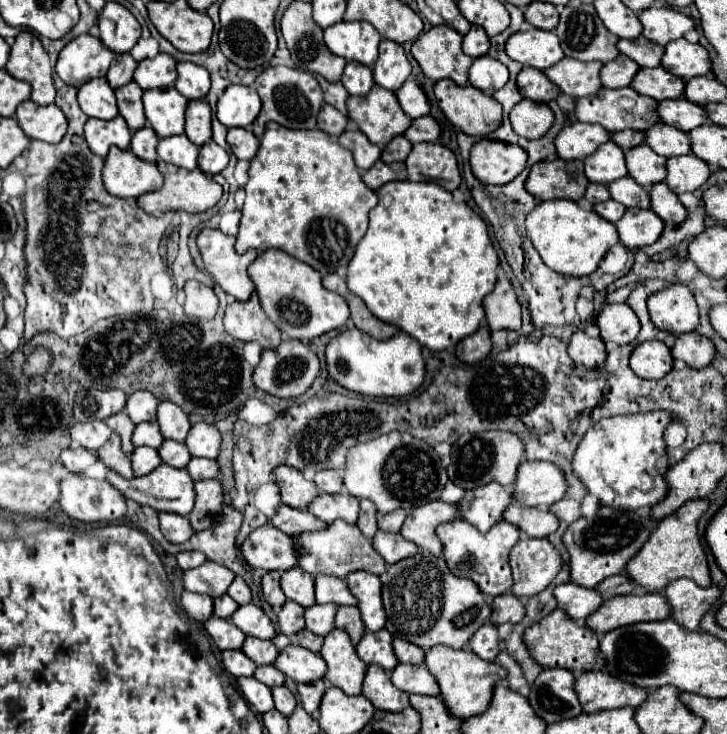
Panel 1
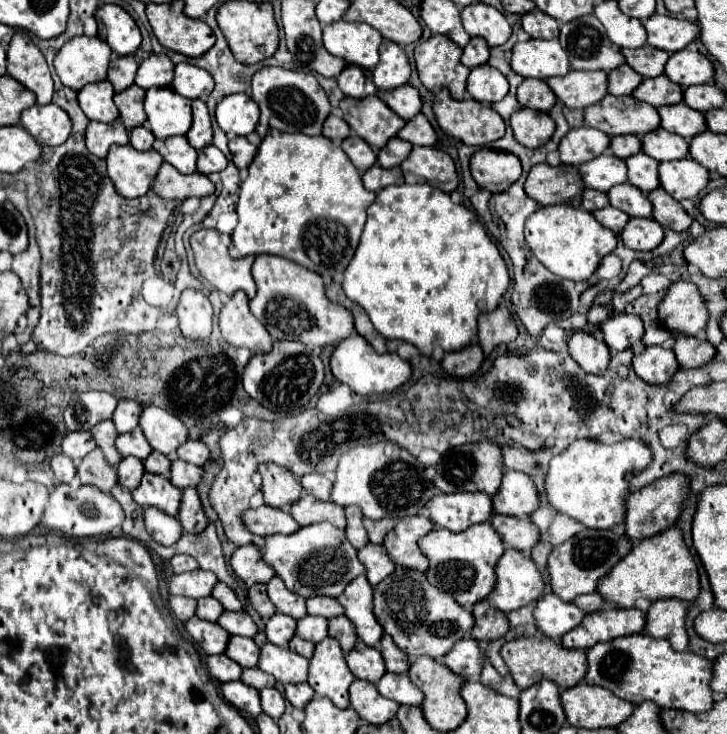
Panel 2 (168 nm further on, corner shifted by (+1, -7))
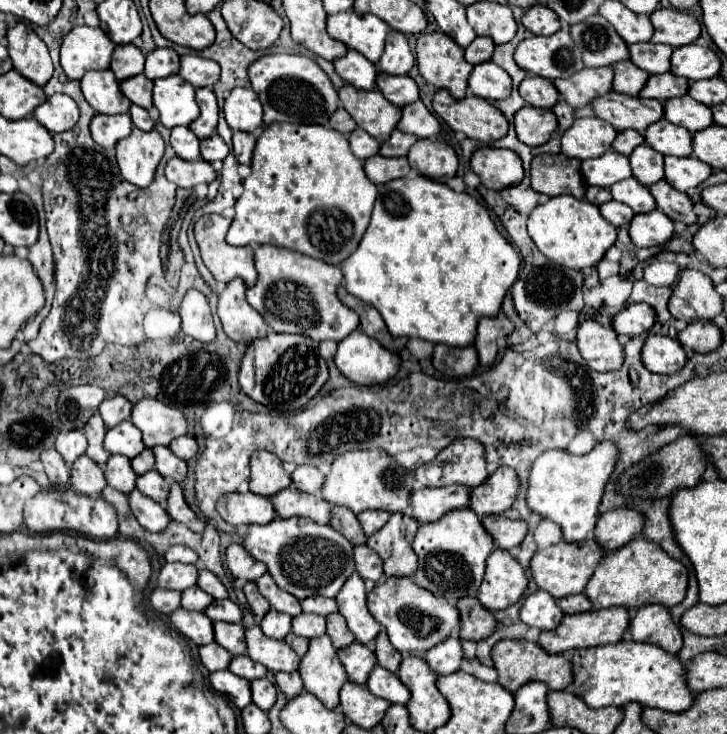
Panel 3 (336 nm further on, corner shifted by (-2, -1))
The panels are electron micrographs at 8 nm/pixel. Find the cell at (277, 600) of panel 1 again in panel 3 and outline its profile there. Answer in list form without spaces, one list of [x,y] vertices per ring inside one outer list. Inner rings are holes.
[[[246,582],[244,594],[246,594],[246,600],[248,600],[250,608],[252,608],[252,614],[254,614],[256,622],[260,622],[266,616],[266,612],[270,610],[270,602],[260,594],[256,582]]]

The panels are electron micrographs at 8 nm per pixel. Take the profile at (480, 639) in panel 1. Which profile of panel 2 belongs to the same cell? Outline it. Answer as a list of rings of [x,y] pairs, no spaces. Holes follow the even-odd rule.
[[[473,638],[459,640],[451,650],[449,656],[443,658],[443,664],[463,680],[479,680],[481,674],[481,652]]]

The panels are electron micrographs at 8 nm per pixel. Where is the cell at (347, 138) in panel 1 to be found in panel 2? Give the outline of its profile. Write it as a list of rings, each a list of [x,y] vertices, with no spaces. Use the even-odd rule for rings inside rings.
[[[351,134],[351,136],[341,144],[341,148],[345,150],[345,154],[349,156],[349,160],[351,160],[361,172],[365,172],[367,168],[371,168],[371,166],[377,162],[377,154],[371,150],[371,146],[369,146],[363,138],[359,138],[359,136],[355,136],[355,134]]]

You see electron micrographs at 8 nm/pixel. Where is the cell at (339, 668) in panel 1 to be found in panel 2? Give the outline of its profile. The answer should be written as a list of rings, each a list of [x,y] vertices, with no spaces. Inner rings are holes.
[[[325,638],[315,646],[315,652],[309,660],[309,678],[307,684],[319,694],[329,698],[337,708],[349,706],[349,684],[353,674],[345,664],[341,646],[333,638]]]

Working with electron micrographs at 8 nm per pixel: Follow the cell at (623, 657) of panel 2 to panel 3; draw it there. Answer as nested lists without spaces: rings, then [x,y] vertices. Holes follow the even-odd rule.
[[[620,640],[596,648],[580,648],[572,656],[572,666],[574,694],[584,698],[590,708],[640,702],[642,706],[684,712],[694,704],[694,694],[686,682],[686,664],[658,644]]]

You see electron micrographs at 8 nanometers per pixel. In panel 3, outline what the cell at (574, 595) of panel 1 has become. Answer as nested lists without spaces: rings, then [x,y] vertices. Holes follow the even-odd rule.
[[[548,592],[530,594],[520,610],[520,620],[528,626],[536,626],[540,630],[554,630],[564,618],[564,610]]]

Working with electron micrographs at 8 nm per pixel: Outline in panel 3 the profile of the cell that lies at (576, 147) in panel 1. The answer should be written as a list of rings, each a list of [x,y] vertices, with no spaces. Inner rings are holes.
[[[596,116],[578,118],[562,136],[562,152],[578,160],[596,158],[610,148],[614,138],[616,130],[604,120]]]

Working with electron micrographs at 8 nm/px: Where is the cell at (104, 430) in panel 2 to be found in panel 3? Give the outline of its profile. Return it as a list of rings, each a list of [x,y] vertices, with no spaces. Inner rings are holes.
[[[96,412],[88,422],[86,422],[86,438],[88,438],[88,450],[86,454],[90,458],[94,458],[94,462],[100,462],[100,466],[104,466],[108,462],[108,458],[112,456],[106,448],[104,448],[104,436],[106,436],[106,424],[102,420],[102,416]]]

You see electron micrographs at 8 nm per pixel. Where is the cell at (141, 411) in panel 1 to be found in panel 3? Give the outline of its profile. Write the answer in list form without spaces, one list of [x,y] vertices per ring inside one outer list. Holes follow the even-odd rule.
[[[114,396],[114,398],[106,398],[100,404],[100,410],[98,412],[104,418],[104,424],[108,428],[112,428],[112,426],[118,426],[120,422],[124,422],[124,420],[130,418],[132,404],[124,396]]]

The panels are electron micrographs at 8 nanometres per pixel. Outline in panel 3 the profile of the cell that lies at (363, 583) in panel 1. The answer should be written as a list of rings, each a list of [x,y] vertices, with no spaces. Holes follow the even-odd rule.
[[[352,574],[352,578],[348,578],[348,582],[338,592],[336,602],[338,602],[340,614],[346,618],[348,628],[352,630],[358,642],[368,644],[376,640],[376,634],[380,632],[380,624],[372,618],[368,610],[364,580],[358,574]]]

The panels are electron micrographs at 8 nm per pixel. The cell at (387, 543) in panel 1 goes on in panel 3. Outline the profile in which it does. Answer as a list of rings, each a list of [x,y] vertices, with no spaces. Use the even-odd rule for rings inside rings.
[[[366,544],[356,546],[354,550],[356,556],[356,572],[364,578],[364,580],[382,580],[384,570],[382,570],[382,558],[376,556],[376,552],[372,548],[368,548]]]

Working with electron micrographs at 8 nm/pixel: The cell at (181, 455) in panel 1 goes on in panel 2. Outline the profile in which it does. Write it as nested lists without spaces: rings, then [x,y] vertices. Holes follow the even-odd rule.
[[[151,452],[143,460],[145,472],[151,472],[151,474],[165,474],[169,470],[169,464],[171,464],[171,460],[165,454],[161,454],[161,452]]]

